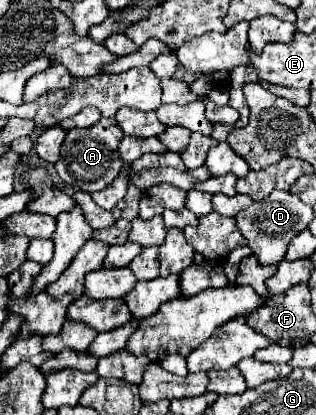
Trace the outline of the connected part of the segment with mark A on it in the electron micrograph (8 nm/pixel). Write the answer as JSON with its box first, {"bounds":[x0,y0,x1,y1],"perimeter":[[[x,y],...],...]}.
{"bounds":[54,118,124,192],"perimeter":[[[102,118],[90,128],[72,128],[66,134],[66,140],[60,150],[60,158],[54,164],[56,174],[60,176],[62,186],[70,190],[84,190],[84,192],[98,192],[106,188],[122,170],[124,162],[118,154],[118,144],[122,140],[120,128],[110,118]]]}

